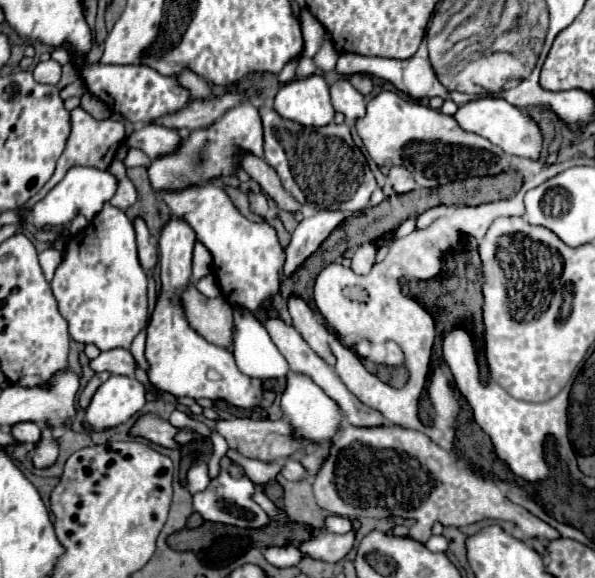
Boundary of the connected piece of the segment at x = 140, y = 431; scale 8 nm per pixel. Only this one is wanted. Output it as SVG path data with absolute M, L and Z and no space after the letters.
M149 412L149 414L141 414L137 418L137 422L129 430L129 436L145 438L145 440L165 446L165 448L177 448L177 444L173 440L175 432L177 432L177 428L173 428L167 420Z

